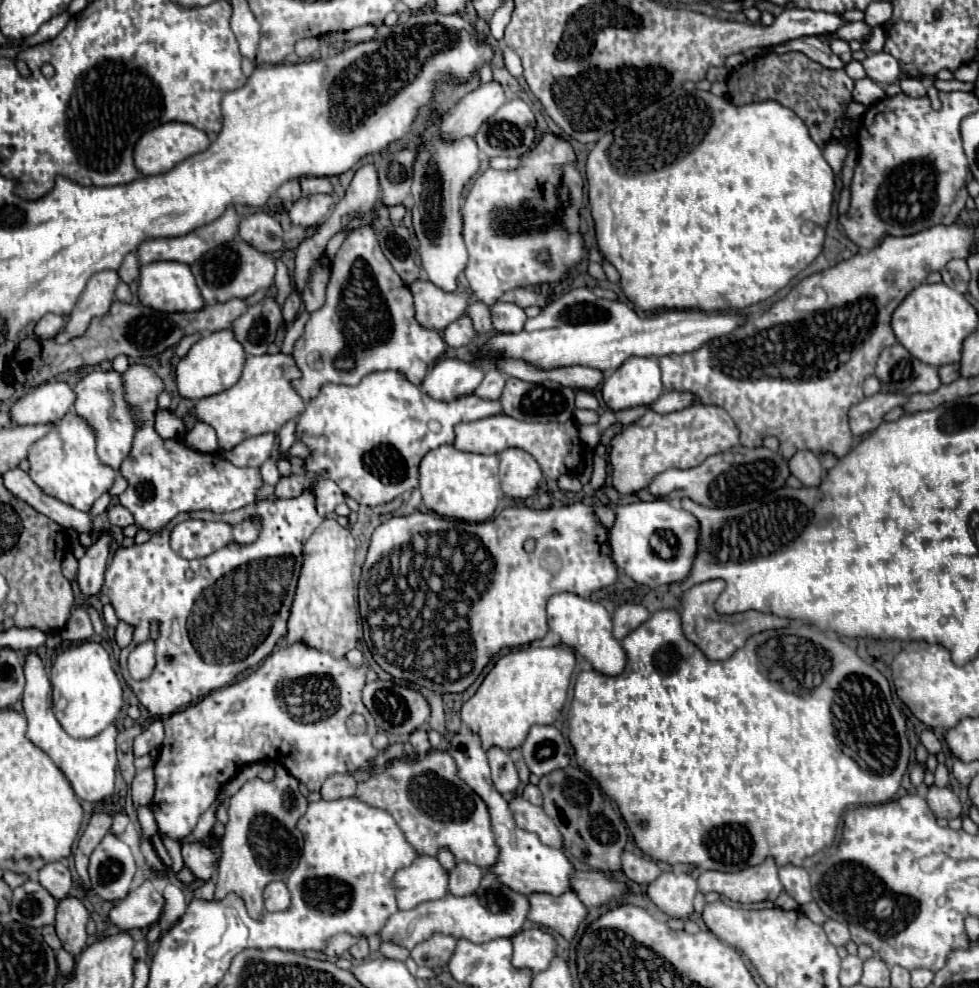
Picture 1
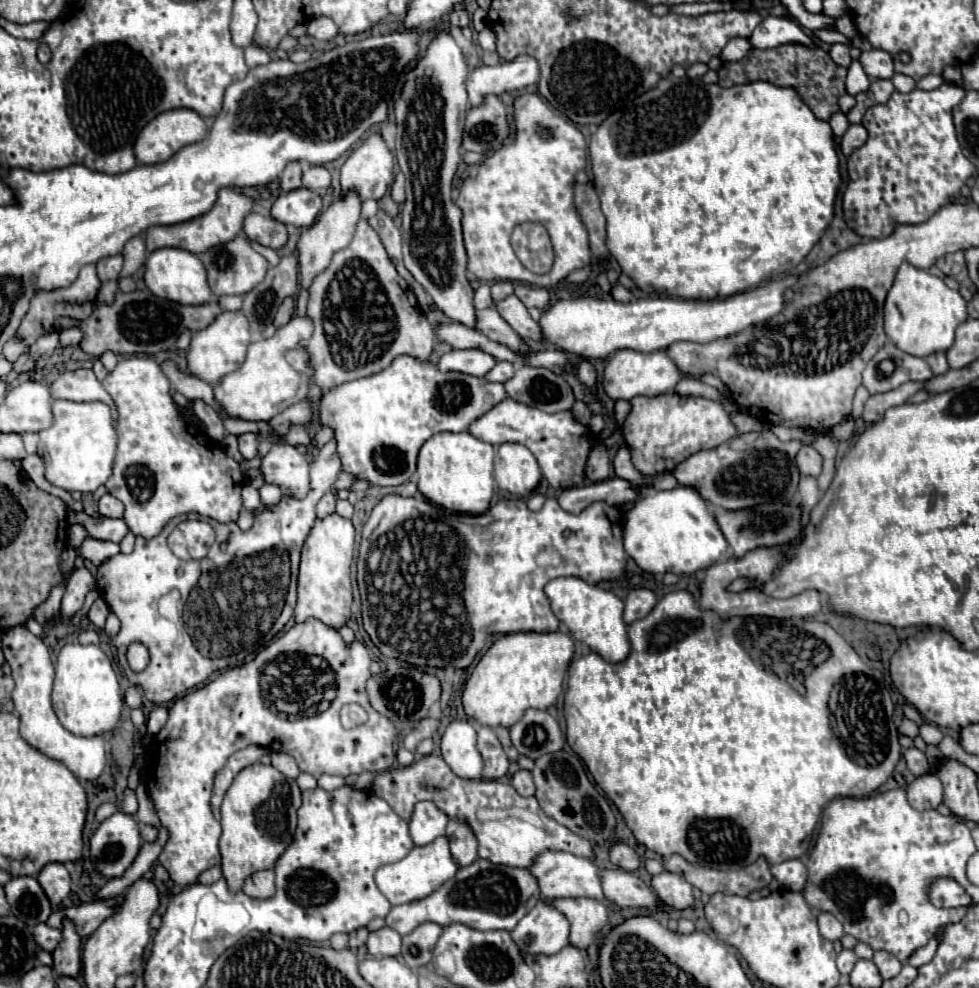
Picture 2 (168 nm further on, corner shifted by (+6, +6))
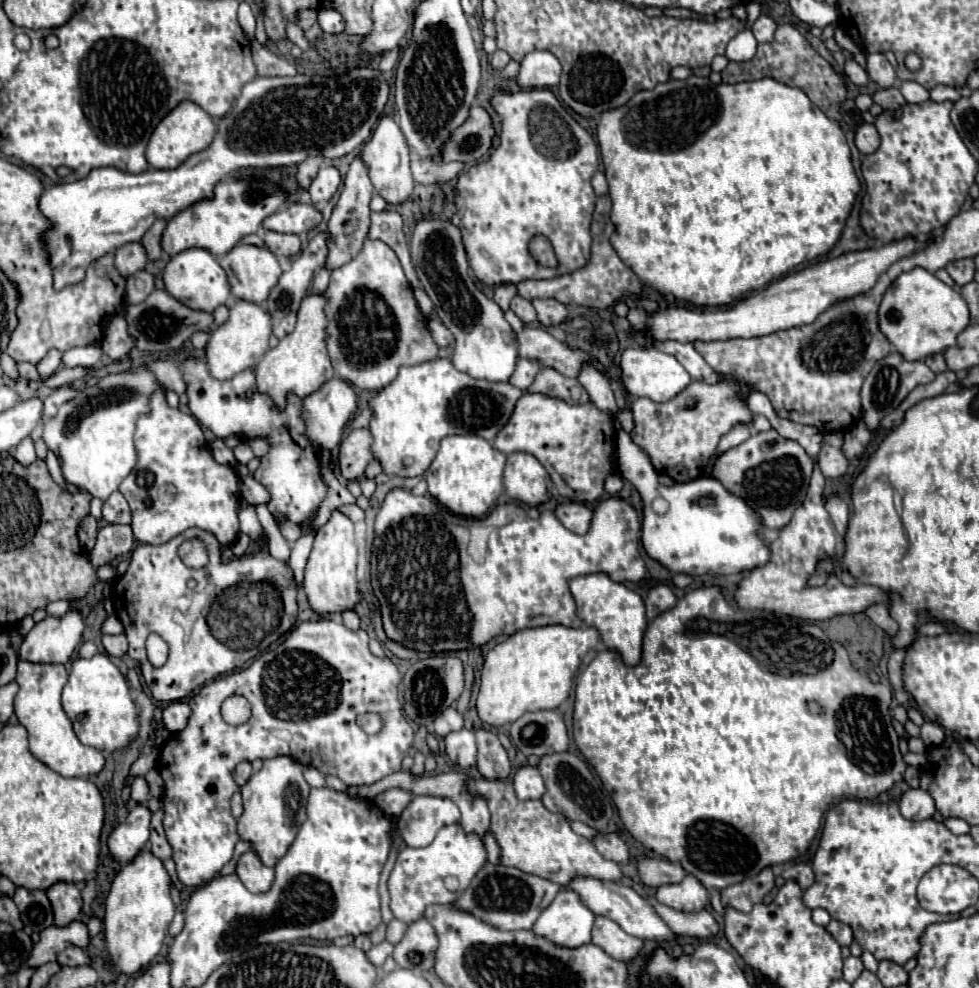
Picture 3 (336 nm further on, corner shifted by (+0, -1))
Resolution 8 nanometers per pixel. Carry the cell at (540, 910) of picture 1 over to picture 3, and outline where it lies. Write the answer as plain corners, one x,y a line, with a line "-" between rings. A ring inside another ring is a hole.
595,916
591,942
595,946
603,948
603,952
607,952
615,960
629,960
641,948
639,938
627,934
625,930
621,930
619,924
615,924
613,920
609,920
605,916

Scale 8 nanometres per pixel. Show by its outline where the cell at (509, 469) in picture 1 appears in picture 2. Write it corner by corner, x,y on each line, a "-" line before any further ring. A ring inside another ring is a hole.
503,443
497,451
495,481
513,495
529,495
541,481
541,469
533,453
519,443

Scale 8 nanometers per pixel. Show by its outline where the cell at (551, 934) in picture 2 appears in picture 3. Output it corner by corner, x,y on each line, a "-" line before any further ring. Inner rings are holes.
561,890
539,916
533,932
561,948
579,948
591,942
593,918
595,914
581,904
575,892

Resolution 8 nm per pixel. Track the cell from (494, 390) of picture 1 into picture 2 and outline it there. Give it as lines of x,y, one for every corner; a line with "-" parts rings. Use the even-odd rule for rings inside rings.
499,361
487,375
485,375
485,379
489,379
489,381
501,381
501,383
505,383
507,379
511,379
515,375
515,365
513,363
509,363
509,361

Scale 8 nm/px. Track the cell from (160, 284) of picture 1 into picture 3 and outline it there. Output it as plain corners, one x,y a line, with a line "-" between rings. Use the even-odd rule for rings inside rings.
189,248
173,256
163,270
163,284
165,284
165,290
171,296
175,296
175,300
179,300
181,304
187,304
193,310
213,312
217,306
229,300
229,284
227,284
225,272
217,264
215,256
203,248

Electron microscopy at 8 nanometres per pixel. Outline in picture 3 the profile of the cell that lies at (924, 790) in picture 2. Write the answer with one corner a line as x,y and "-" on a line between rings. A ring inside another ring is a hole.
911,788
899,800
901,814
909,820
927,820
935,814
935,800
923,788

